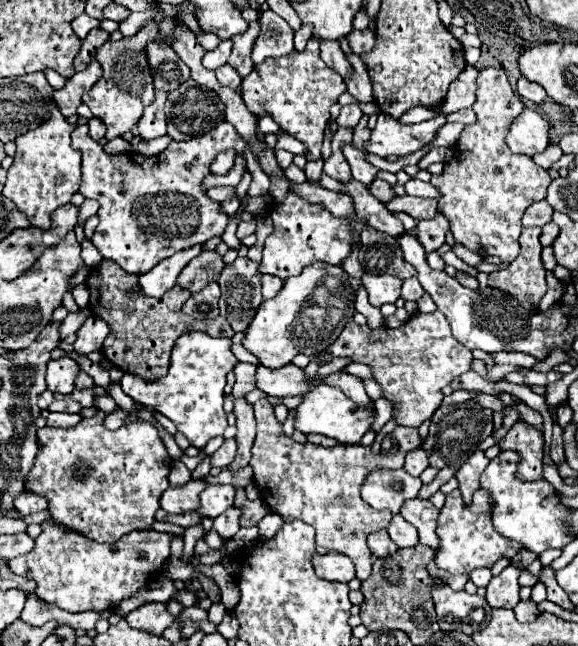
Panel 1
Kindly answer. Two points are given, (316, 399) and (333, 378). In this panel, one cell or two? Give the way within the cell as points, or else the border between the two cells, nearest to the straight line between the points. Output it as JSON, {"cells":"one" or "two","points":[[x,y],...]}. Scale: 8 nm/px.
{"cells":"two","points":[[324,383],[332,387],[339,387],[342,390],[342,393],[344,393],[344,395],[347,395],[348,399],[356,403],[358,407],[373,408]]}

